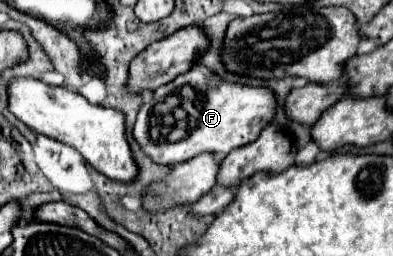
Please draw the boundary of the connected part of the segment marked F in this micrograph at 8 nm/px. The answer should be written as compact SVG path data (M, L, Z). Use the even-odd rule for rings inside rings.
M193 66L189 72L177 76L173 82L157 88L153 92L153 98L141 106L135 128L133 128L133 136L139 148L155 164L175 166L203 152L211 152L221 158L221 156L227 156L235 148L251 144L253 140L257 140L259 132L271 122L273 116L275 116L275 94L271 90L263 86L241 86L241 84L231 84L231 82L219 82L219 78L211 74L211 70L203 66ZM185 88L189 88L191 96L183 94Z

